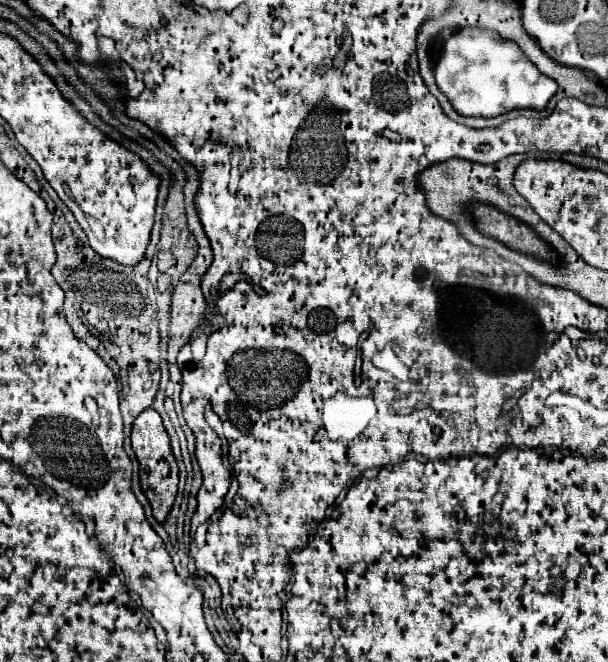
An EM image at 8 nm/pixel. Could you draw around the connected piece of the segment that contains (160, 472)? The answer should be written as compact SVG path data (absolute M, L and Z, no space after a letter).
M145 409L145 413L141 413L141 417L137 417L137 421L133 423L131 443L133 443L133 451L137 455L137 461L139 461L139 479L141 479L143 493L151 501L153 517L159 523L163 523L167 519L167 513L171 511L175 495L177 495L179 467L177 467L177 461L175 461L173 451L171 451L169 435L167 435L167 431L161 423L161 417L155 409Z

